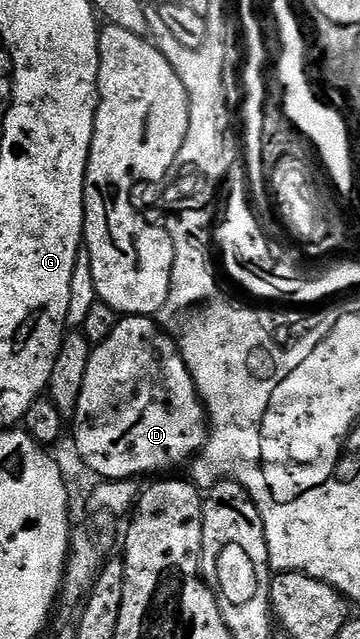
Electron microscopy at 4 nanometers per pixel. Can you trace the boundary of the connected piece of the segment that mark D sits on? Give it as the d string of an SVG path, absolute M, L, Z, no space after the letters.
M127 315L121 316L108 338L93 348L74 420L78 451L101 479L109 481L140 479L143 473L160 475L163 469L176 469L183 461L191 462L208 441L210 428L204 403L179 347L152 317Z

